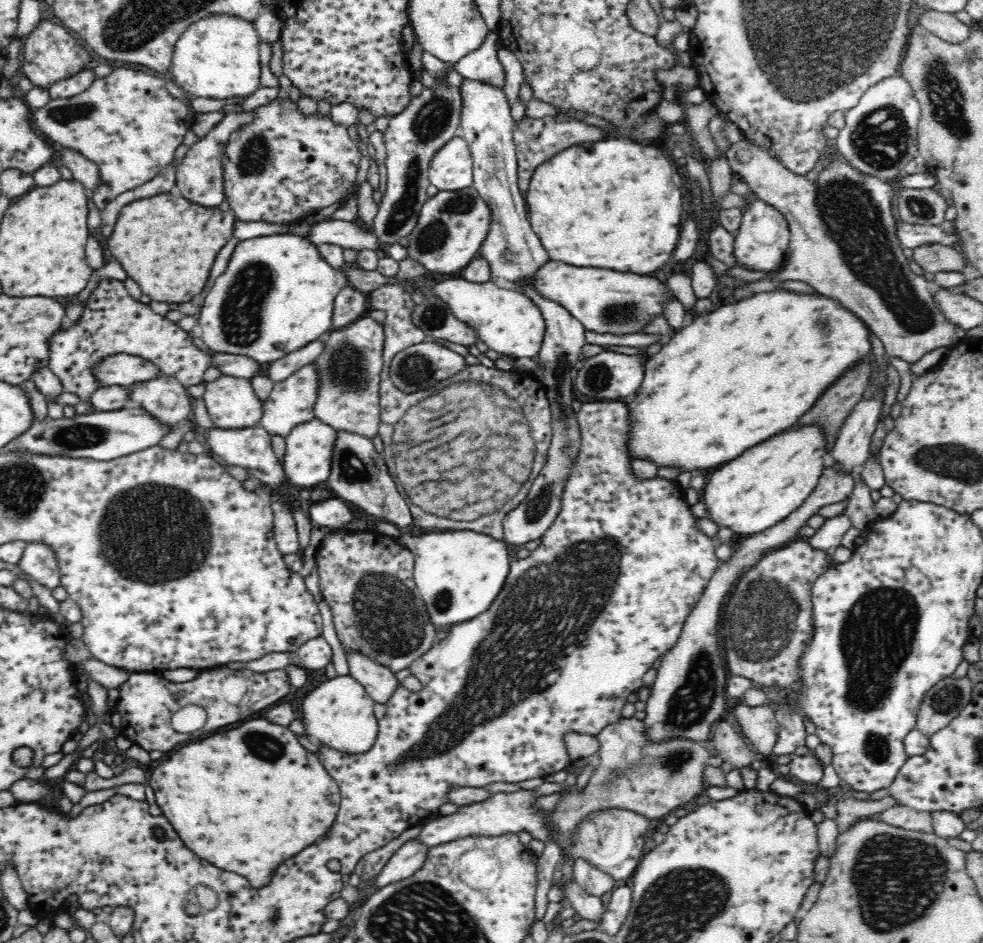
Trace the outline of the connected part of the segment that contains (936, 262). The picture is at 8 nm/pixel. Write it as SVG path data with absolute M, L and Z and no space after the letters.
M928 243L912 249L911 260L921 266L925 272L952 272L964 268L964 261L960 253L952 245Z

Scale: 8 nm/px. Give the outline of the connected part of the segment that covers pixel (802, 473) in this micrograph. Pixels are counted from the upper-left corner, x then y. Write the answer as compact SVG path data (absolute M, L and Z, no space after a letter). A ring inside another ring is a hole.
M812 423L786 430L710 471L701 500L707 504L710 520L730 527L736 537L763 532L782 522L814 492L828 467L829 455L822 425Z

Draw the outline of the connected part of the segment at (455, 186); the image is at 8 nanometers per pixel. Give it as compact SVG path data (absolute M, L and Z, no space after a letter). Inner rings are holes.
M454 137L432 159L429 181L438 190L456 192L473 186L472 155L462 137Z

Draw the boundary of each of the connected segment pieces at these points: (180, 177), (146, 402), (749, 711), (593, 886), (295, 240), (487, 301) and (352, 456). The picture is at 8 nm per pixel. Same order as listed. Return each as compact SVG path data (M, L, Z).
M255 109L226 115L207 135L187 150L185 157L176 164L178 188L184 198L205 207L218 207L226 200L222 160L226 154L226 146L234 132L240 132L244 125L254 124L256 113Z
M168 374L152 382L136 382L128 389L132 402L142 404L142 408L162 423L182 424L192 412L192 400L187 388Z
M743 701L731 710L740 724L748 743L763 756L774 753L778 742L779 722L775 711L768 704L757 707L747 706Z
M582 858L575 860L571 867L572 876L589 896L601 898L606 892L613 892L615 880L610 874L594 868Z
M272 234L238 241L226 270L216 280L214 290L210 290L204 306L197 313L202 328L201 339L213 353L244 355L262 364L271 363L333 330L332 312L340 290L336 270L308 238Z
M461 277L441 281L426 291L431 291L433 296L445 302L454 317L476 330L480 340L501 356L517 359L534 358L540 354L546 336L546 319L540 306L522 290L499 288L491 282L478 284Z
M337 430L332 447L331 473L328 484L338 492L338 498L350 500L364 512L381 521L395 525L399 530L409 531L414 527L414 515L401 494L397 491L394 478L388 475L387 466L378 457L372 440L354 432Z

